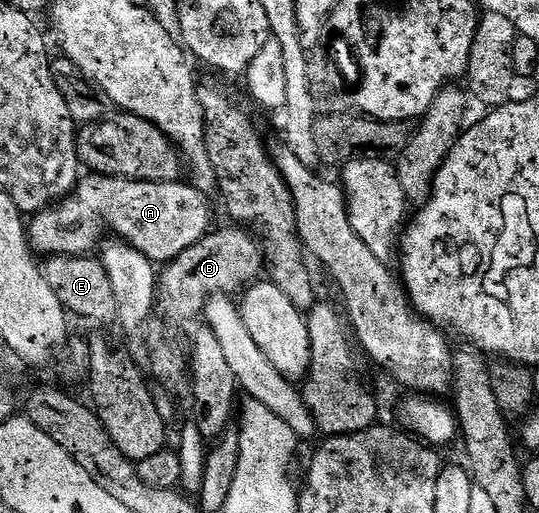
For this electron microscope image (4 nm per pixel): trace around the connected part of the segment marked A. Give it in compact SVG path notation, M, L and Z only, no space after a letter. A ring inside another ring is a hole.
M90 173L82 177L73 191L60 202L32 215L27 222L29 245L38 256L59 254L92 255L102 245L106 237L105 229L113 226L120 241L131 248L143 252L154 264L168 264L178 258L187 248L210 233L214 225L213 214L209 211L210 199L196 186L180 182L136 182L126 178L109 178L106 174Z

